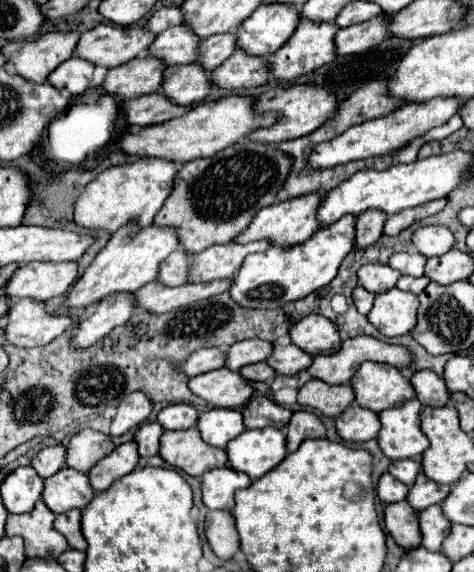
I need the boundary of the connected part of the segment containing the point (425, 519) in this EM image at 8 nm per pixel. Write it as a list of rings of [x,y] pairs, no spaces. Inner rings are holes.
[[[429,506],[427,510],[423,510],[419,514],[419,524],[421,524],[421,532],[423,532],[423,546],[427,550],[439,552],[441,550],[441,542],[445,540],[445,536],[451,530],[451,522],[443,516],[441,506]]]

